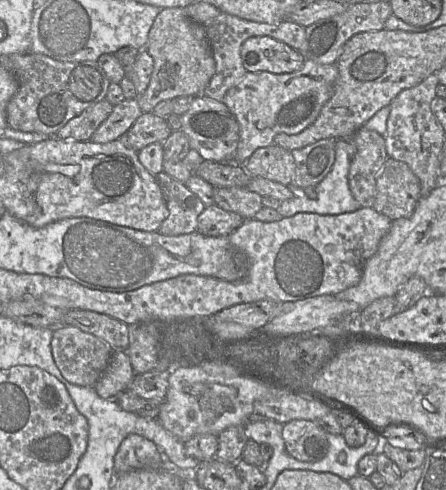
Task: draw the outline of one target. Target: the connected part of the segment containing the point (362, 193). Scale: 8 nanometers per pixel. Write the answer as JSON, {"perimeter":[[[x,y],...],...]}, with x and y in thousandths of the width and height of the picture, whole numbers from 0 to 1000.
{"perimeter":[[[805,263],[791,276],[800,302],[780,353],[780,376],[809,422],[836,422],[843,365],[870,322],[863,284],[841,267]]]}

